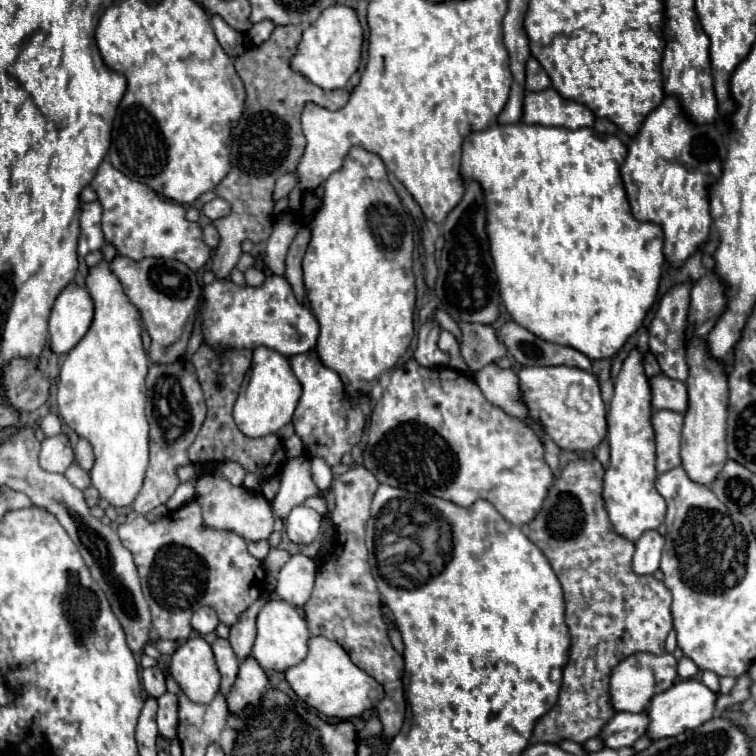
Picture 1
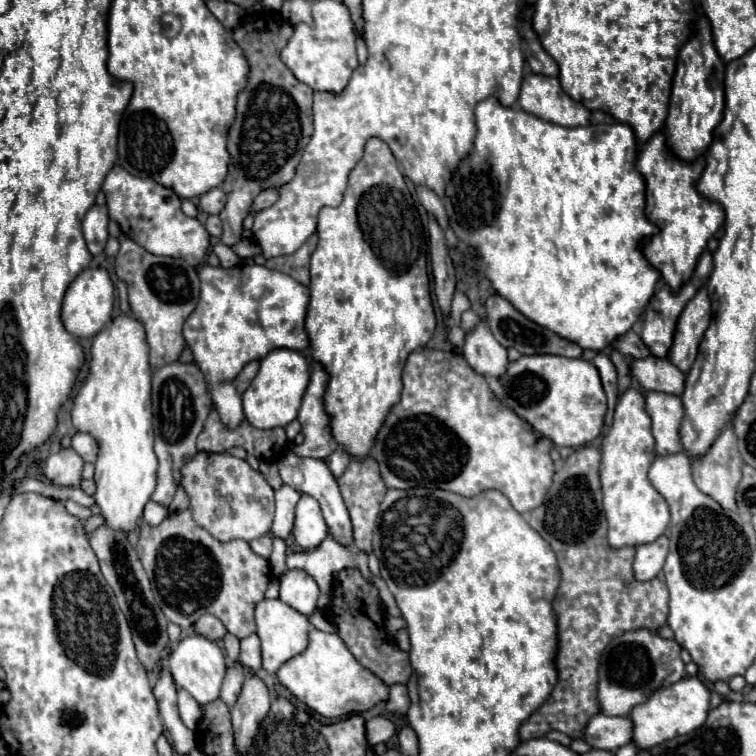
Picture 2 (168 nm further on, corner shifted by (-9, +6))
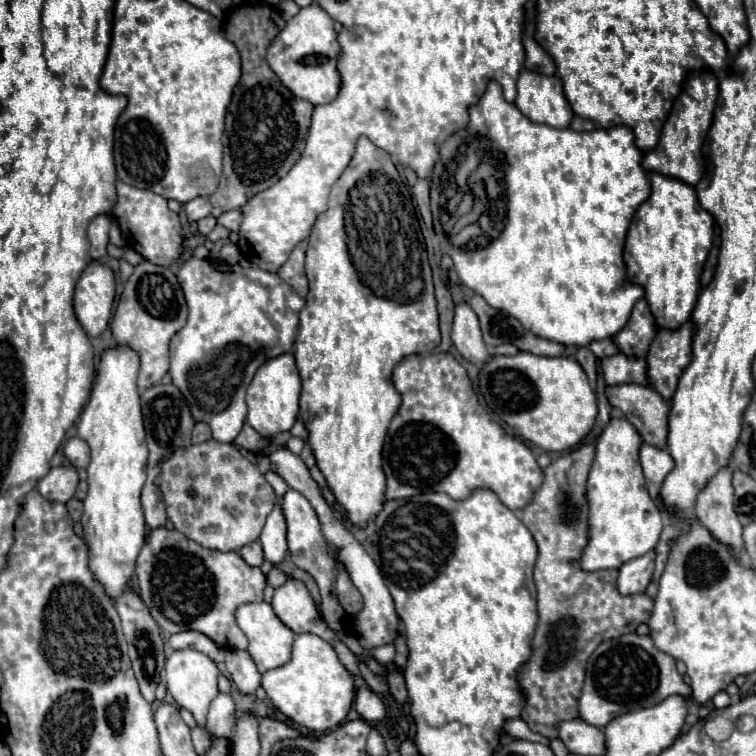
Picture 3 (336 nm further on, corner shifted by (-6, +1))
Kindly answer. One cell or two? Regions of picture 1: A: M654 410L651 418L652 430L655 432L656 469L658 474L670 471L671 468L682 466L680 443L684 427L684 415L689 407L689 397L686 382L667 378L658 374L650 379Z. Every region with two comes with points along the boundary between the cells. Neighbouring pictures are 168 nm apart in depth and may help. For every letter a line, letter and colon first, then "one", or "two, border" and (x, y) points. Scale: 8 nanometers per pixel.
A: two, border (654, 411), (661, 409), (674, 410), (683, 416)

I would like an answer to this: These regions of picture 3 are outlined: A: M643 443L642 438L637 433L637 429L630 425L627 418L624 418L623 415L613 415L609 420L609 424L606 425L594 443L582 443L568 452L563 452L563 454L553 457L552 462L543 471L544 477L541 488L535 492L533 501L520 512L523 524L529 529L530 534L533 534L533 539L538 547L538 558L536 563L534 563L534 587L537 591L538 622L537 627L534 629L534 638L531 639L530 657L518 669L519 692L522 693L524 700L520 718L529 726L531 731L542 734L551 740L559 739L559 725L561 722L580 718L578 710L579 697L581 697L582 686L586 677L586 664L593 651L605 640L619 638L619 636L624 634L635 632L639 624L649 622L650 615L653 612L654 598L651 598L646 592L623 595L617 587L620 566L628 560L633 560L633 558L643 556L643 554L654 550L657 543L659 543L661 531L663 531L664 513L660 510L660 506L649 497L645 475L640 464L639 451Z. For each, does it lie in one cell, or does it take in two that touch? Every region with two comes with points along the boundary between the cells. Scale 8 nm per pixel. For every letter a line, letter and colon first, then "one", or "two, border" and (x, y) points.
A: two, border (595, 442), (595, 454), (585, 486), (588, 540), (580, 562), (589, 571), (618, 569)

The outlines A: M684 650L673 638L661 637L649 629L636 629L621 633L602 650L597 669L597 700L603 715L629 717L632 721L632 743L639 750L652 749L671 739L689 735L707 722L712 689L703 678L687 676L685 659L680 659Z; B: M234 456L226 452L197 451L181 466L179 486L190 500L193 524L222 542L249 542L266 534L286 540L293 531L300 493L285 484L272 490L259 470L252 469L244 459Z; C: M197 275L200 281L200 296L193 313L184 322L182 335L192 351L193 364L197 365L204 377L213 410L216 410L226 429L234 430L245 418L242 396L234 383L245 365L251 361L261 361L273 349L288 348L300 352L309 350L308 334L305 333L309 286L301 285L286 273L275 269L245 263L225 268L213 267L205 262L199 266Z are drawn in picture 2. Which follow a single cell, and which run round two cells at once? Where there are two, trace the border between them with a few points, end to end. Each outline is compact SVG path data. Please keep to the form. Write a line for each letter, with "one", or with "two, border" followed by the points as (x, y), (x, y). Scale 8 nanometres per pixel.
A: two, border (686, 676), (667, 686), (658, 688), (626, 715)
B: two, border (275, 490), (274, 515), (269, 533)
C: one

